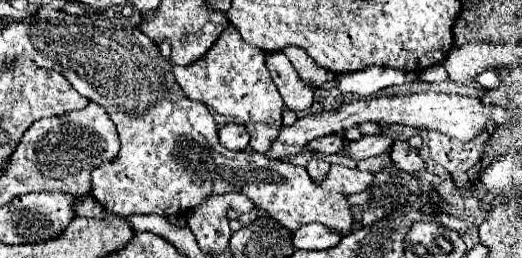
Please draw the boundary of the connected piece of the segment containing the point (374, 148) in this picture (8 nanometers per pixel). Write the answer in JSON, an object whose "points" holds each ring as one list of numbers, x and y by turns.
{"points":[[385,133,381,135,363,135,359,141,353,141,351,145,345,147,345,155,361,161,361,159,369,159,369,157,377,157,383,155,391,149,393,139,389,139]]}

